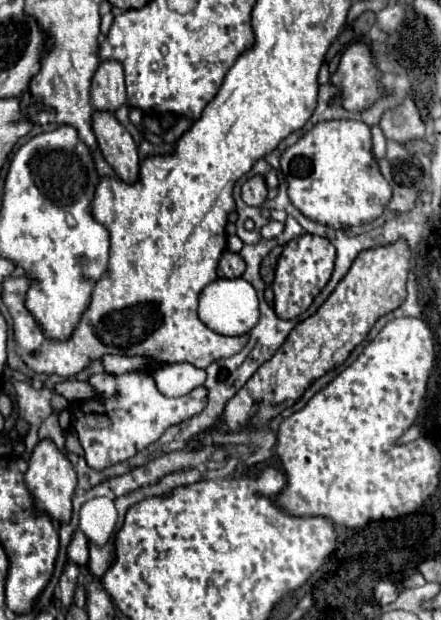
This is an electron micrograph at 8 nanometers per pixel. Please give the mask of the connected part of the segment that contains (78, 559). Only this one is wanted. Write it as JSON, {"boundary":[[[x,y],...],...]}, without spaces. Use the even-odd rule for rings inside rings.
{"boundary":[[[80,531],[74,533],[74,539],[68,547],[68,559],[72,563],[76,563],[78,567],[84,567],[88,563],[88,543],[86,543],[86,537]]]}

